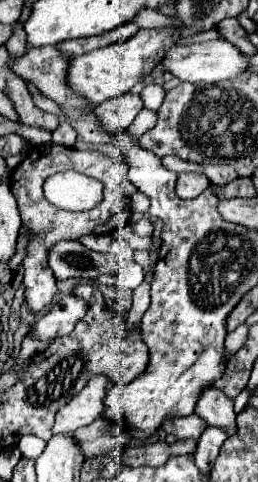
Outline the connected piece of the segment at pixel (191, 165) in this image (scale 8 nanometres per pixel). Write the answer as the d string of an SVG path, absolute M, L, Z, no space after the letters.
M167 155L161 158L161 162L166 169L177 174L185 172L203 173L201 165L194 162L184 161L176 155Z

